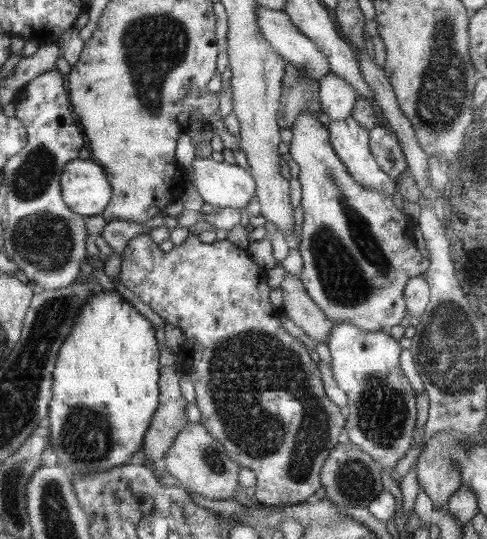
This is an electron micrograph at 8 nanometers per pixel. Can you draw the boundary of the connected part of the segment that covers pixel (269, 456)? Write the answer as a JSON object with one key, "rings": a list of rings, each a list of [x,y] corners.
{"rings":[[[190,234],[186,236],[186,240],[180,246],[174,246],[170,252],[163,252],[158,245],[154,244],[149,235],[140,235],[132,238],[132,241],[124,250],[124,258],[121,260],[121,271],[119,272],[120,283],[132,291],[140,298],[144,304],[150,308],[164,320],[165,324],[177,326],[186,337],[185,343],[178,353],[181,361],[182,369],[186,376],[190,376],[190,380],[194,382],[196,403],[201,410],[201,419],[199,420],[214,439],[223,443],[227,453],[232,459],[235,459],[240,466],[249,468],[257,476],[257,485],[255,486],[255,498],[264,506],[285,506],[302,503],[305,499],[313,499],[313,495],[322,486],[322,468],[327,458],[330,456],[332,449],[338,445],[338,436],[347,424],[344,416],[340,414],[340,408],[334,404],[326,392],[324,392],[324,384],[320,380],[320,372],[318,372],[318,364],[308,356],[308,350],[302,346],[302,341],[280,326],[278,322],[278,314],[272,314],[274,308],[272,306],[262,306],[262,296],[258,292],[258,284],[260,284],[260,268],[250,260],[250,256],[246,254],[246,250],[236,248],[232,242],[227,239],[220,242],[215,241],[212,244],[204,244],[199,240],[198,236]]]}

